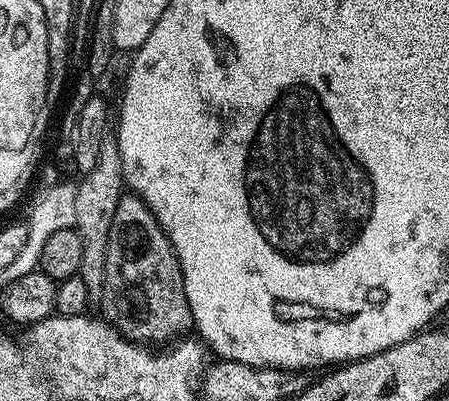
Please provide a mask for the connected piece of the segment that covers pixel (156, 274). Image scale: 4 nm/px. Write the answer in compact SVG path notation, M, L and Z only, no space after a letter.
M132 193L122 194L119 209L115 209L115 221L111 221L107 273L99 306L105 322L132 343L165 345L193 327L177 254L151 209Z

